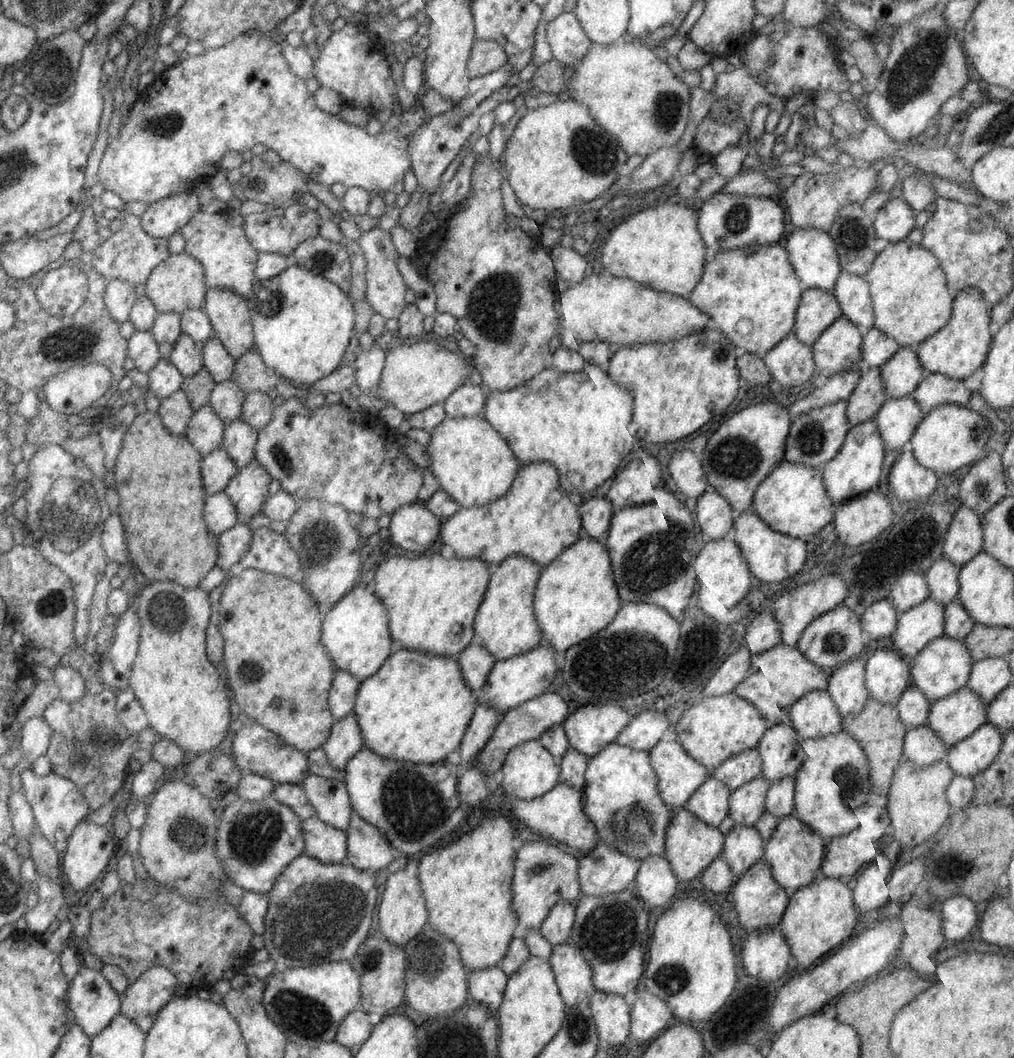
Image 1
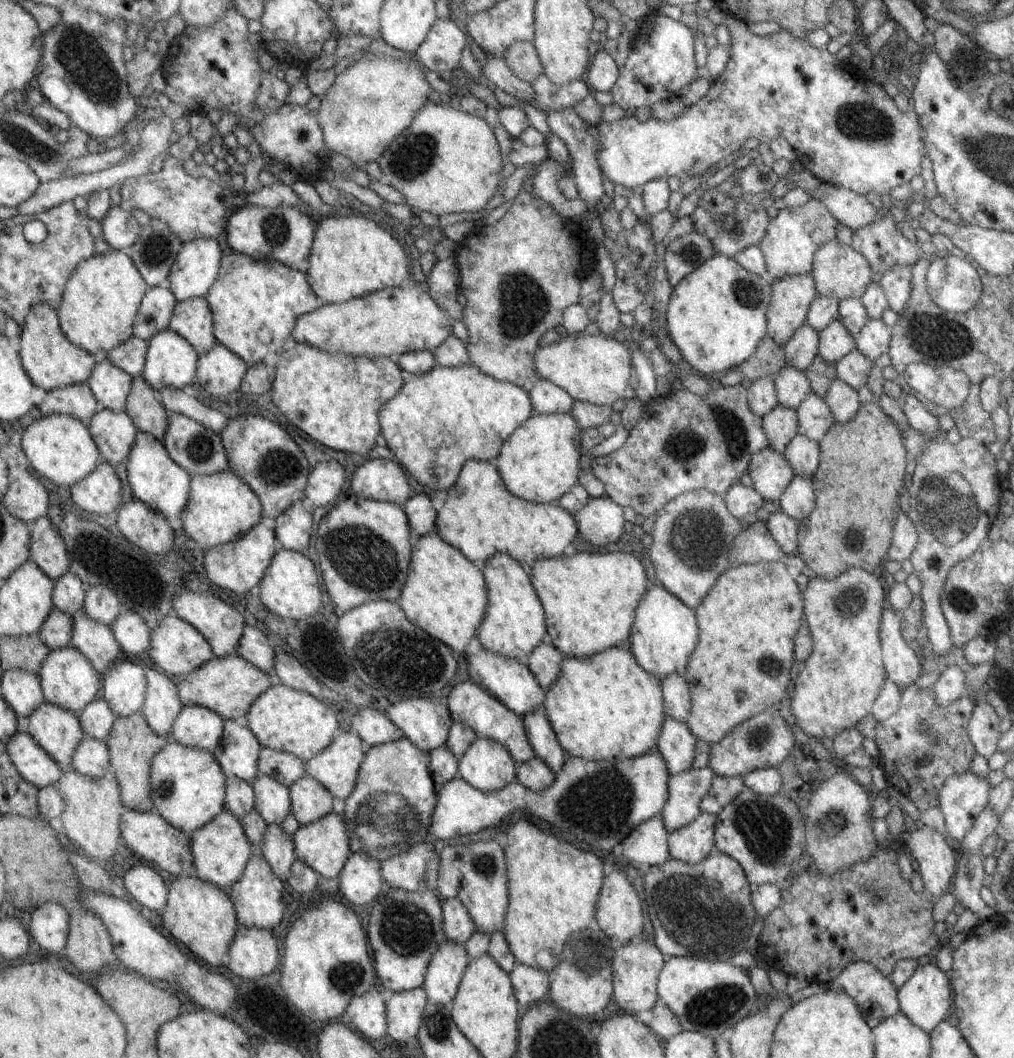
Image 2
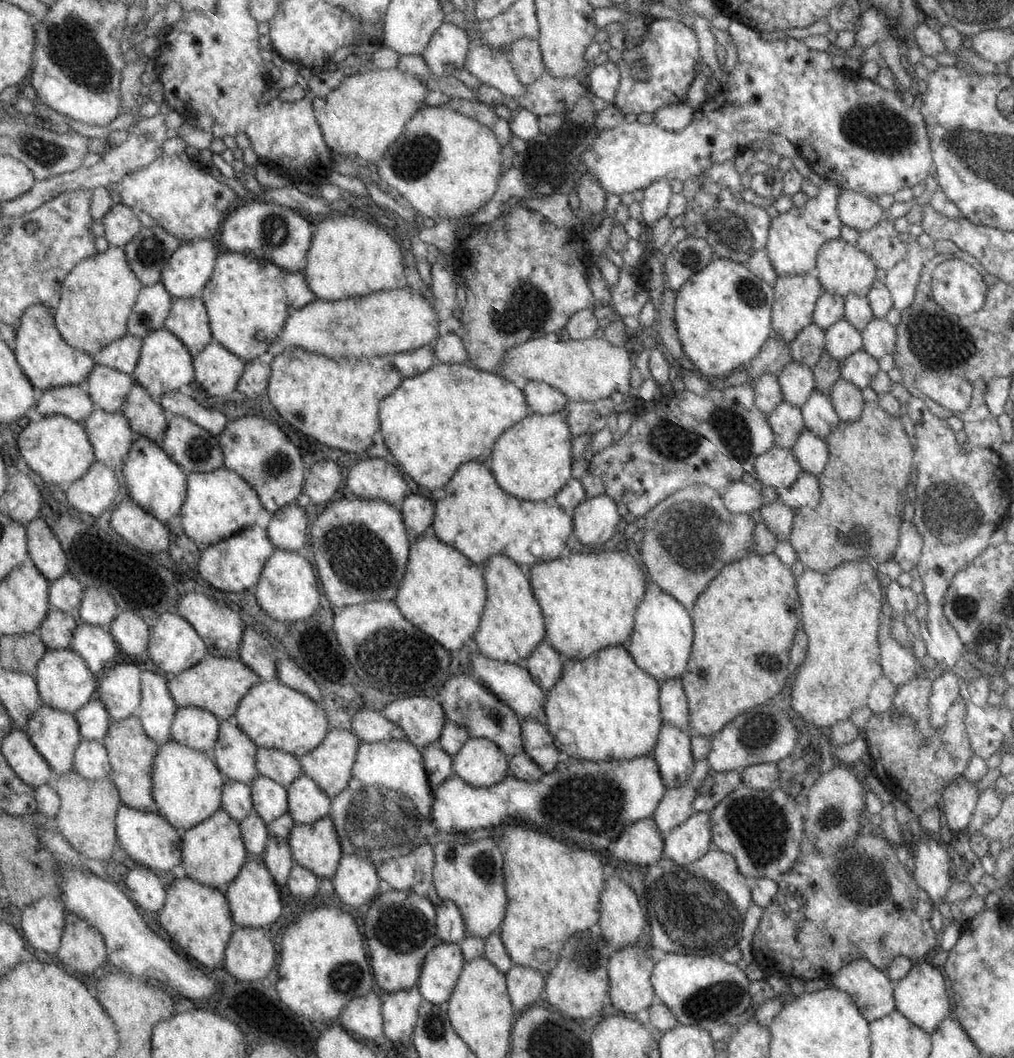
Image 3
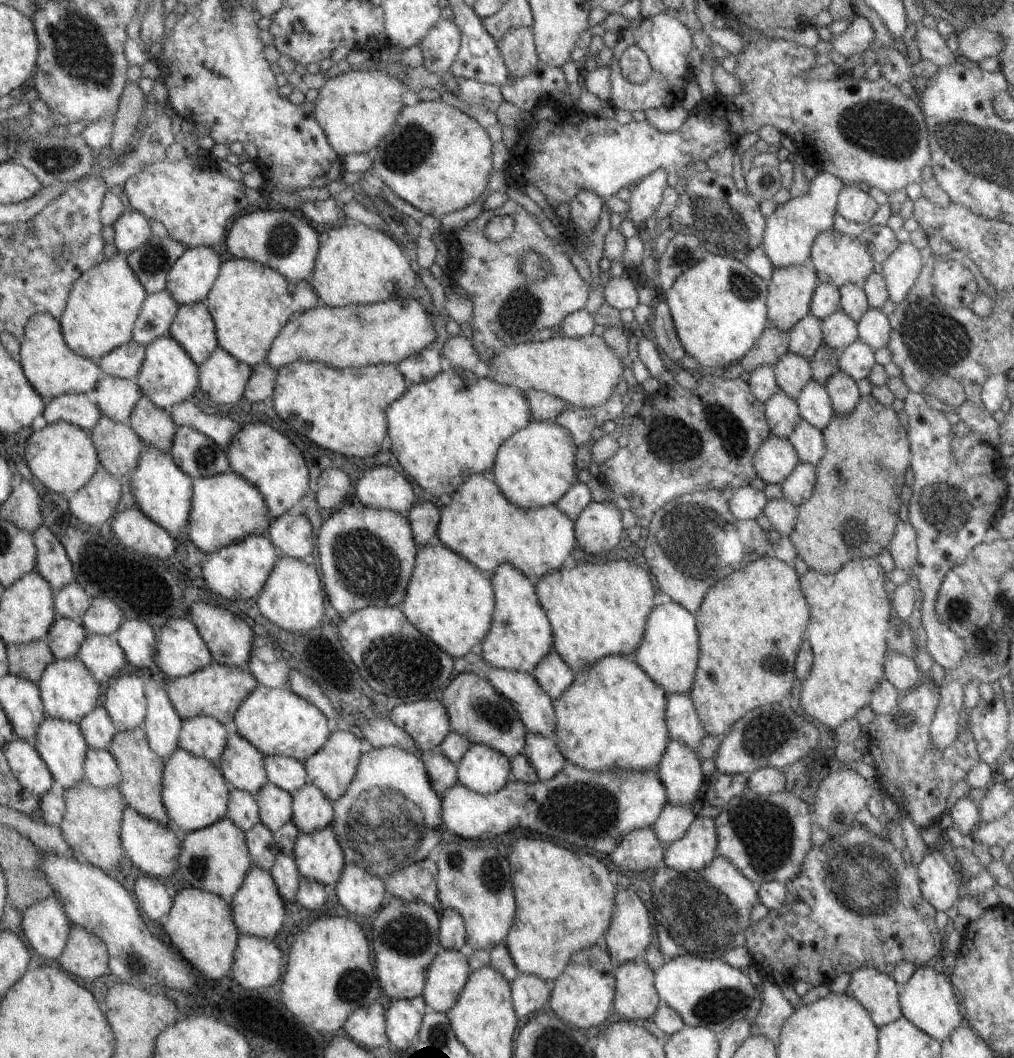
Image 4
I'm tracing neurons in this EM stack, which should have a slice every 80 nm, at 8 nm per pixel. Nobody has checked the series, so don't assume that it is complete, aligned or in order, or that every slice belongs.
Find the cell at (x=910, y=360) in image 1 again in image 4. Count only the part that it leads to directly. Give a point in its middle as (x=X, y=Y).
(x=116, y=396)

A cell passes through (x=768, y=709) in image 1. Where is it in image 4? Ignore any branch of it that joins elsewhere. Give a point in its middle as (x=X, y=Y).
(x=218, y=691)

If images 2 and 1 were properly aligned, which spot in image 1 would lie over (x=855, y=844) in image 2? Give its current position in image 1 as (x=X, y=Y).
(x=162, y=851)

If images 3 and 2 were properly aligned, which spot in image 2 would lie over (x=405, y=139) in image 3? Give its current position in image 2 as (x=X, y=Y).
(x=400, y=135)

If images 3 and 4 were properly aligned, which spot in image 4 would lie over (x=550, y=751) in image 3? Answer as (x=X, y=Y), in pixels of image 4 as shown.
(x=555, y=755)

